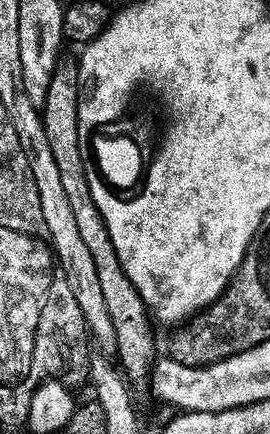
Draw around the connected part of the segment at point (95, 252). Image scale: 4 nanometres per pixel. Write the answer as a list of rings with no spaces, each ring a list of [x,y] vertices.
[[[61,61],[60,67],[54,72],[54,80],[50,82],[50,92],[46,94],[42,107],[42,117],[46,137],[50,140],[51,151],[55,163],[58,164],[63,190],[70,200],[71,211],[74,212],[75,222],[82,232],[82,239],[90,248],[90,253],[97,264],[99,283],[102,284],[106,306],[109,308],[114,328],[117,329],[118,358],[124,362],[132,362],[136,370],[147,371],[153,361],[150,311],[142,300],[138,288],[134,288],[132,281],[125,276],[118,260],[118,252],[114,252],[114,244],[110,240],[108,229],[94,204],[93,197],[90,196],[90,180],[86,180],[86,164],[82,164],[80,151],[80,68],[75,61]]]

